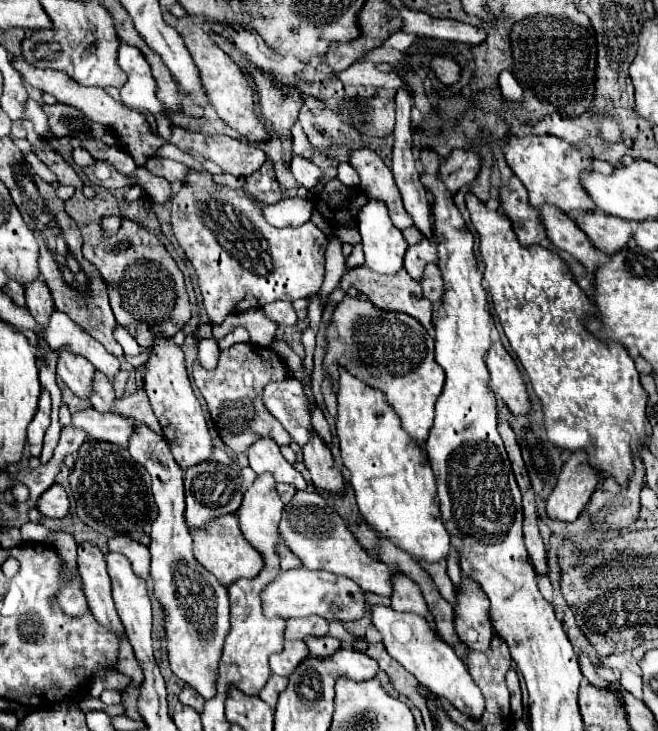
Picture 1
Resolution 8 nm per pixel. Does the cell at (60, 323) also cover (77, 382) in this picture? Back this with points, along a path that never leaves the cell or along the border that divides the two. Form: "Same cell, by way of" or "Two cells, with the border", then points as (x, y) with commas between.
Two cells, with the border (58, 352), (62, 348), (69, 348), (73, 353), (86, 357), (95, 366), (96, 370)

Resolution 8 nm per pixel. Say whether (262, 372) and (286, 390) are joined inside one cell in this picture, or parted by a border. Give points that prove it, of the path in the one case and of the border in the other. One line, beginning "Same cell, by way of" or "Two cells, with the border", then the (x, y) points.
Two cells, with the border (292, 378), (286, 381), (269, 383), (264, 388), (262, 398), (267, 409), (289, 432), (293, 442)

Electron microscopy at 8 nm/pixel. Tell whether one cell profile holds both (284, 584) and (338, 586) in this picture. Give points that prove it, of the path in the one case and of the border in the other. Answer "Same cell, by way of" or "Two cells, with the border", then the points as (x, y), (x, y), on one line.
Same cell, by way of (311, 597)

